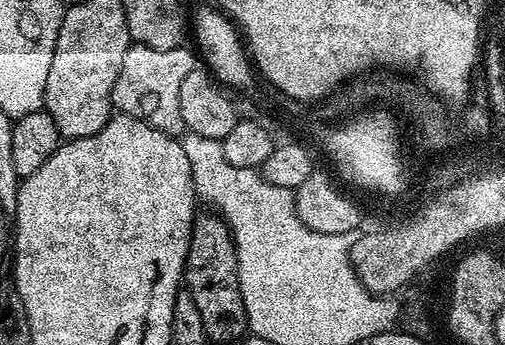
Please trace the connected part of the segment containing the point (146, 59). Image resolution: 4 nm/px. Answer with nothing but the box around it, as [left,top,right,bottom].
[111,43,197,138]

